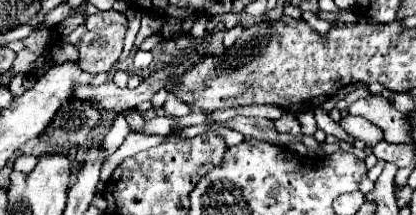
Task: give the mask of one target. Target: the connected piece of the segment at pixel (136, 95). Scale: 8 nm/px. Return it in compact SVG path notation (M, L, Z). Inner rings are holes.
M172 67L162 69L148 77L146 81L140 83L136 89L118 89L112 81L104 85L78 85L72 99L80 101L92 101L100 111L110 111L110 113L122 113L130 107L136 107L142 101L150 101L158 89L166 87L166 77L172 73Z

